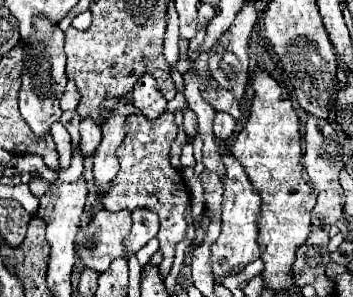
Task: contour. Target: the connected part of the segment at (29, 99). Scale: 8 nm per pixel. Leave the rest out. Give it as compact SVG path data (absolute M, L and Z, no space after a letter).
M38 18L38 22L34 22L34 34L24 42L24 68L20 88L20 114L38 138L44 138L50 132L50 126L62 116L60 98L68 82L64 74L64 64L66 54L62 30L56 24Z

